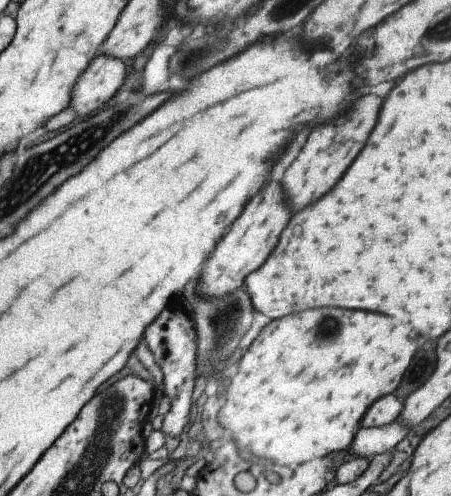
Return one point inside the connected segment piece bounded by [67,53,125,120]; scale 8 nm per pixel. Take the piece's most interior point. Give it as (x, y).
(100, 80)

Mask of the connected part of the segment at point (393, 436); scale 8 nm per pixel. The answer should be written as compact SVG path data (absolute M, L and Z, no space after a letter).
M399 423L377 427L367 427L358 430L351 441L349 452L368 460L383 451L389 451L405 436L405 427Z

